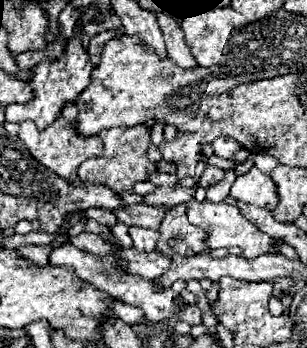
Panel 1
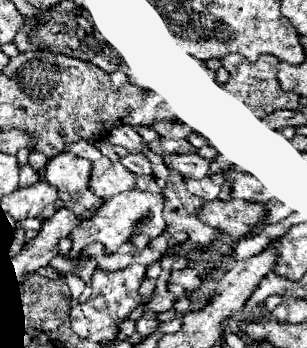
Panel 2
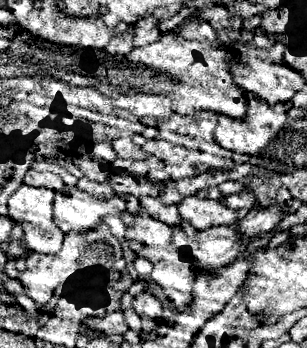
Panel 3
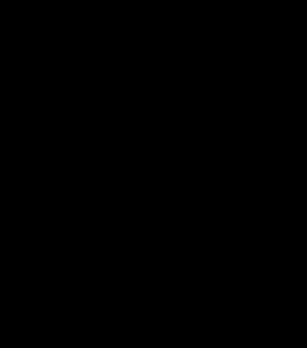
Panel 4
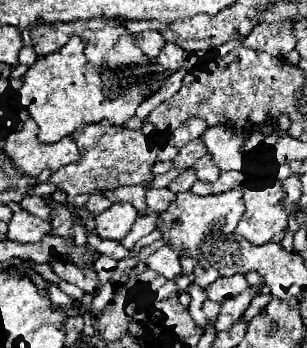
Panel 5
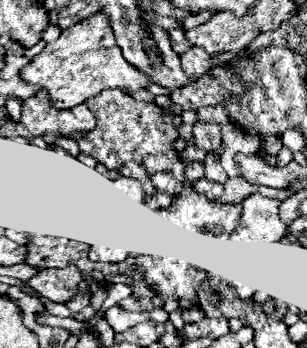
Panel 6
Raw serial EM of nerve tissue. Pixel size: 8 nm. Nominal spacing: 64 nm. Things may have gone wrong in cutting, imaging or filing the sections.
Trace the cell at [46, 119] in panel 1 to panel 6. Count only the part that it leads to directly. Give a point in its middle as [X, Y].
[6, 84]

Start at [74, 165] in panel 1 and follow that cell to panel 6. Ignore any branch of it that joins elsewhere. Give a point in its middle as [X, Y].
[40, 118]

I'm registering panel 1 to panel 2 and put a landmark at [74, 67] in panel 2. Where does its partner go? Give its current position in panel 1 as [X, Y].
[280, 79]

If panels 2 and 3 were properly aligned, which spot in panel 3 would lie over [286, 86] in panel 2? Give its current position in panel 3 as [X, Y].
[218, 139]

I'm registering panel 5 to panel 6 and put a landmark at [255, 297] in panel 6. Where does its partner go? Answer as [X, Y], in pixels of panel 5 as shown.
[268, 244]

